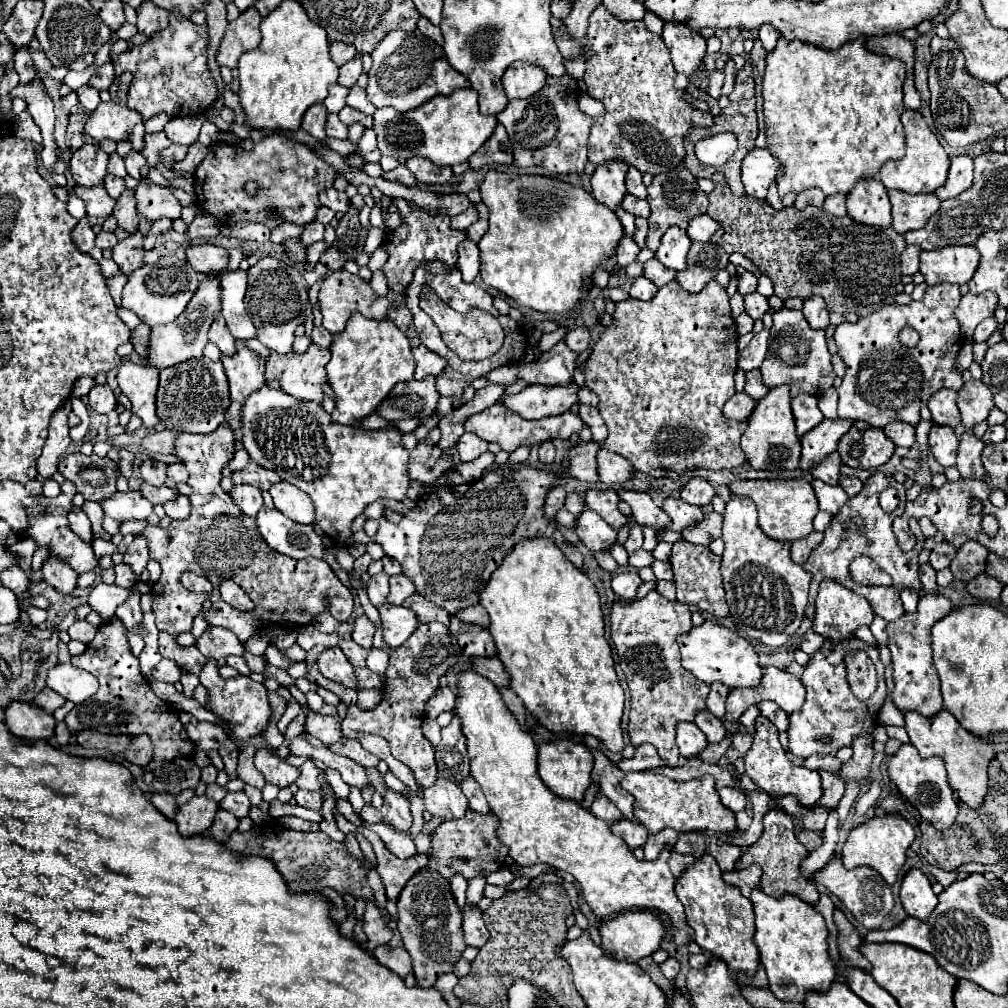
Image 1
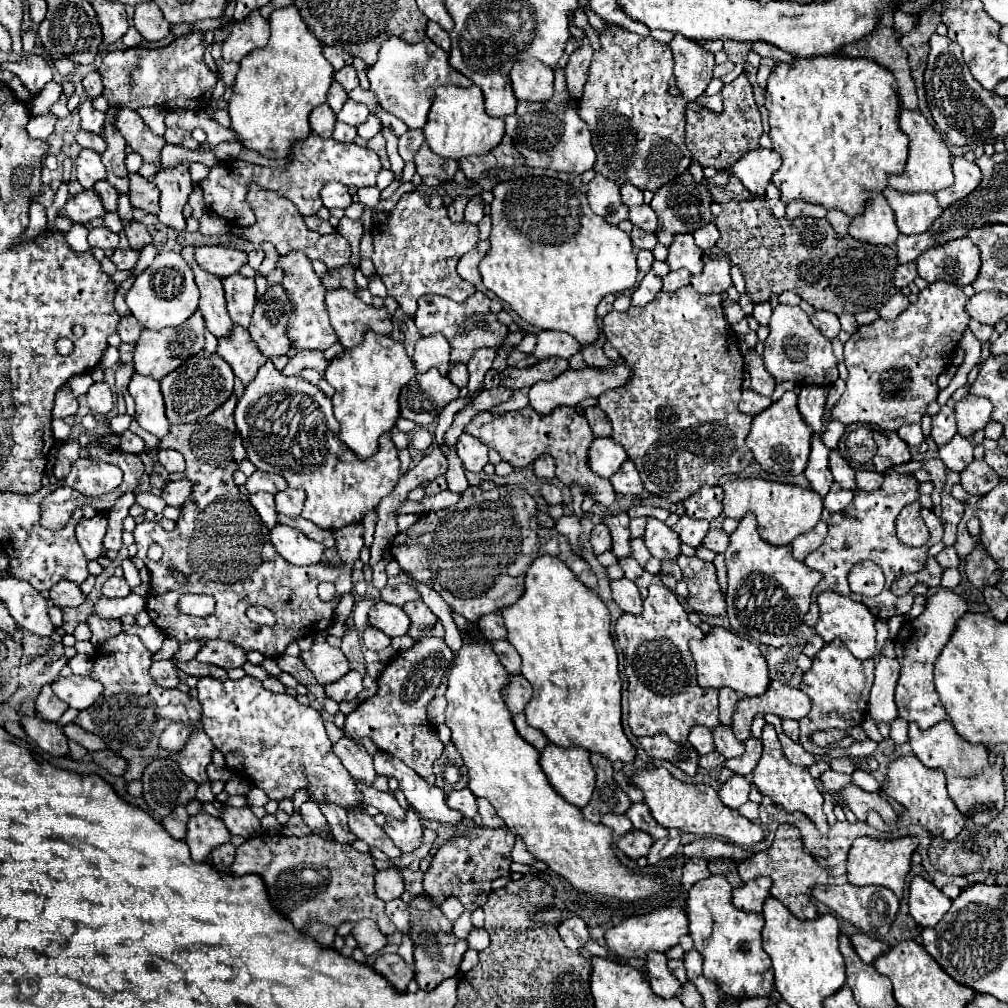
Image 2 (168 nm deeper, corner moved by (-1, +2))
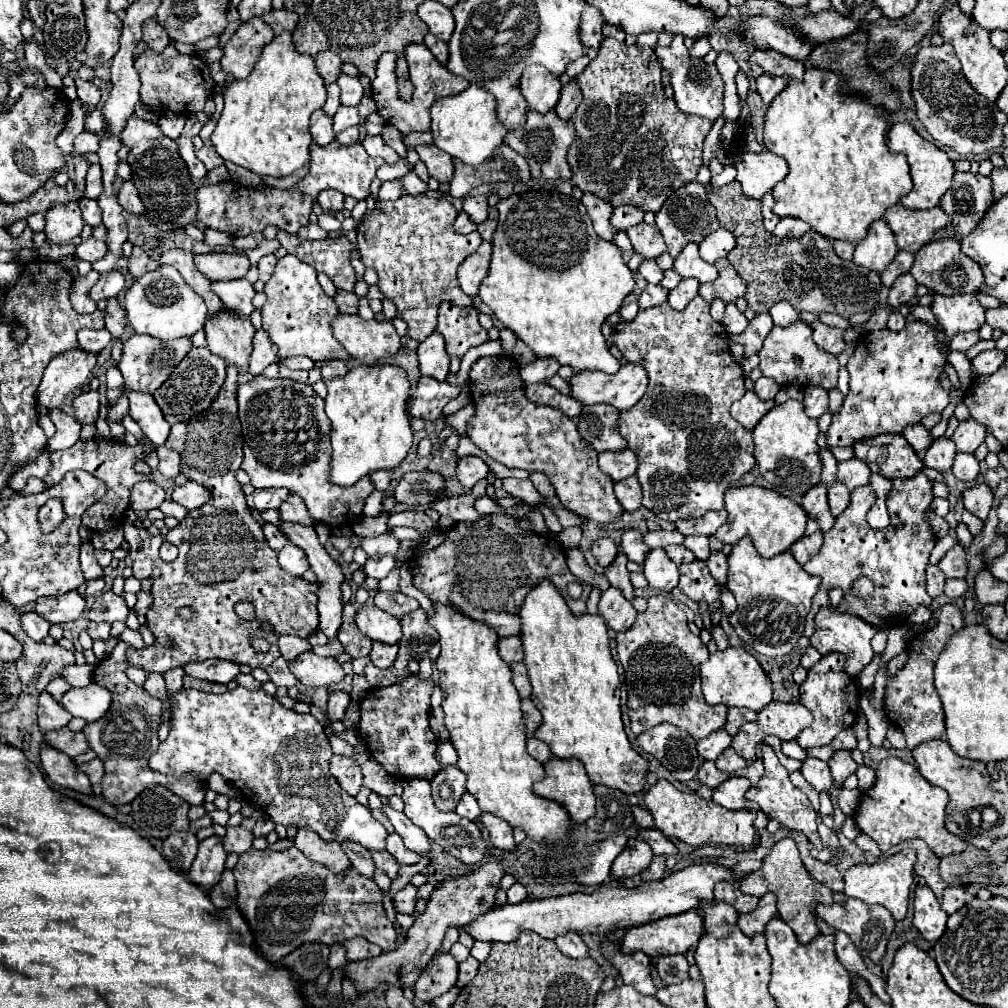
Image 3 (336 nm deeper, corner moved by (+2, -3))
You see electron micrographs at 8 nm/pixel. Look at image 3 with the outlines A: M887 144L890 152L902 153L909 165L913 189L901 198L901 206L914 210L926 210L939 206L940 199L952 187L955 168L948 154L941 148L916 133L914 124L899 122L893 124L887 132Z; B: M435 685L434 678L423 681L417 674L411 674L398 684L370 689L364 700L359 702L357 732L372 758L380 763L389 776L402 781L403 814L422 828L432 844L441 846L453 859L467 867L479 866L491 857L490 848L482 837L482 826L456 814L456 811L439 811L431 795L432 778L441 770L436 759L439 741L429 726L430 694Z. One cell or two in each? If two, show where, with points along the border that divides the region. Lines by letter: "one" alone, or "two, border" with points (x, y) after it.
A: one
B: two, border (402, 781), (413, 777), (425, 777), (430, 781)

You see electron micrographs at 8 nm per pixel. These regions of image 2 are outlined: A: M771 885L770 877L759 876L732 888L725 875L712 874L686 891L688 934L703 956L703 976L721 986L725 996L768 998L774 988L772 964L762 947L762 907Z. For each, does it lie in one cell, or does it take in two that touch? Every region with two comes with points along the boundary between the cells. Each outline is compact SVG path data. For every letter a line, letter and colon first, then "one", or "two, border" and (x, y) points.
A: two, border (732, 888), (731, 902), (735, 906), (743, 910), (761, 913)

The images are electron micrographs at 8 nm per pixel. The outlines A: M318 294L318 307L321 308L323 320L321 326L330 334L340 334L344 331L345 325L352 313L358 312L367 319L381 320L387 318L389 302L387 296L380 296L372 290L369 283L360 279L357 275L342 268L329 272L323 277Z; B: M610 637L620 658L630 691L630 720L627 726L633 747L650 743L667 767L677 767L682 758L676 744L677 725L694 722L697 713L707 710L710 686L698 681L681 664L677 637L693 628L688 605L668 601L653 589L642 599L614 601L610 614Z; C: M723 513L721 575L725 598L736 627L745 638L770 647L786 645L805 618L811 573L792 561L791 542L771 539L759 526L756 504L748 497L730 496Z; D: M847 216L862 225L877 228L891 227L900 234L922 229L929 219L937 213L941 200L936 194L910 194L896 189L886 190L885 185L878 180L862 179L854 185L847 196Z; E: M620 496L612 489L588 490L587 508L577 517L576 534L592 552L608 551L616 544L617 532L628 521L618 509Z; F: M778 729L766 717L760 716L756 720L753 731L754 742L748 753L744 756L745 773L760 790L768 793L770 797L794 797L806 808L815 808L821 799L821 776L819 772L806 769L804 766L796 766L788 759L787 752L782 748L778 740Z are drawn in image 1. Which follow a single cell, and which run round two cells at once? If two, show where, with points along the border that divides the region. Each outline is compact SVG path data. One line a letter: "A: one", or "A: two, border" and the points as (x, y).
A: one
B: one
C: one
D: two, border (888, 190), (890, 208), (891, 225)
E: two, border (586, 508), (593, 510), (616, 532)
F: one

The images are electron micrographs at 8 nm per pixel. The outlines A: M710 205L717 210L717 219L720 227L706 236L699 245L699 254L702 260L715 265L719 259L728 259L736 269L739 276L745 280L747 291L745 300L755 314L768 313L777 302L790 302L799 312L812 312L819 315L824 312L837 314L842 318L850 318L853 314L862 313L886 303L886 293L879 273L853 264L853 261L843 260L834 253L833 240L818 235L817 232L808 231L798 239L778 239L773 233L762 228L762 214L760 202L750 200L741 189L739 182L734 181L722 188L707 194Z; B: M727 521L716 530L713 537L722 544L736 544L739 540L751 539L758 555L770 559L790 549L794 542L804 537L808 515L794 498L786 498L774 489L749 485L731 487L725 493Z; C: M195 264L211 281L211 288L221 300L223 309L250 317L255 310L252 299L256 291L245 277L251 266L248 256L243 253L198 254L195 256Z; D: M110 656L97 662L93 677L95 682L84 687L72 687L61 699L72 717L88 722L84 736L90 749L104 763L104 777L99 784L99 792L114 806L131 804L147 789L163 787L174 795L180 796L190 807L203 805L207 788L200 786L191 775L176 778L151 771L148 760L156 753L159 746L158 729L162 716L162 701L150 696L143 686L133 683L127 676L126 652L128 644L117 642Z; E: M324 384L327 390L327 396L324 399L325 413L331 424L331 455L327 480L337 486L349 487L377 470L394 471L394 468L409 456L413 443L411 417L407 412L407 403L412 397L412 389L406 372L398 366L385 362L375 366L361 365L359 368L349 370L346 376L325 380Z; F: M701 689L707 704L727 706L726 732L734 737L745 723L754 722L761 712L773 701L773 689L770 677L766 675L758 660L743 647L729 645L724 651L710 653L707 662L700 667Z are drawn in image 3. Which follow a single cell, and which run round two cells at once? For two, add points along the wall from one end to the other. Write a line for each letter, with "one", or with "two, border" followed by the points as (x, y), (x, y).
A: two, border (720, 227), (730, 231), (736, 241), (733, 249), (726, 256), (727, 258)
B: one
C: two, border (245, 277), (228, 279), (211, 281)
D: two, border (93, 682), (110, 690), (112, 702), (104, 715), (88, 723)
E: one
F: two, border (727, 707), (745, 707), (752, 709), (756, 713)

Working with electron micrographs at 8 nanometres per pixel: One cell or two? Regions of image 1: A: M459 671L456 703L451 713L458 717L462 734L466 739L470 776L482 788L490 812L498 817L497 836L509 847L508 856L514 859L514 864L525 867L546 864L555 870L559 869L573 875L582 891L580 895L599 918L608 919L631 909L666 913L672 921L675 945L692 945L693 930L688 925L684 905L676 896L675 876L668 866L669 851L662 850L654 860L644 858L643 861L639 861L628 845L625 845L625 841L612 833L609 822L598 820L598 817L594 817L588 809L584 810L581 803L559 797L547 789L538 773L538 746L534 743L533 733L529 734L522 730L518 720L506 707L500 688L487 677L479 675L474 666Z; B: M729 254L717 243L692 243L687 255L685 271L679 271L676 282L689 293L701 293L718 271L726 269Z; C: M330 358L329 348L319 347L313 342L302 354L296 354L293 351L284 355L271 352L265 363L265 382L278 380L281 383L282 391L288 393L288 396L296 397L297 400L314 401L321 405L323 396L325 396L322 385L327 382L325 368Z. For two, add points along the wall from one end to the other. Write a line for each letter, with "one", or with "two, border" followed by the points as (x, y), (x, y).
A: one
B: one
C: one

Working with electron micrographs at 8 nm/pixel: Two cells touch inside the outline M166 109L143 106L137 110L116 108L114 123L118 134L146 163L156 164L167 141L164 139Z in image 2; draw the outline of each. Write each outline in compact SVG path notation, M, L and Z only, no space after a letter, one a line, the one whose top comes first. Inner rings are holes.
M143 106L137 109L139 116L143 118L144 123L152 129L152 133L159 137L164 137L166 124L164 117L166 116L166 109L159 109L159 107Z
M116 108L113 125L126 144L134 153L141 155L144 162L158 163L159 153L167 141L152 133L137 110Z

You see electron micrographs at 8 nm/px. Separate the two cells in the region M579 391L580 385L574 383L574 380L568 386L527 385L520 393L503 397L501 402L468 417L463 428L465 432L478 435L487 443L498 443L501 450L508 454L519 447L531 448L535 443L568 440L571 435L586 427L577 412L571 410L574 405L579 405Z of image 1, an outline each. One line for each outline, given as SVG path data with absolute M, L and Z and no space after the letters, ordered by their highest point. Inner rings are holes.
M574 380L568 386L547 386L540 384L527 385L524 390L516 395L501 398L501 403L505 408L510 409L523 419L538 420L543 417L553 417L562 415L571 410L574 405L579 405L580 385L574 383Z
M501 402L490 405L487 409L482 410L480 414L474 414L468 417L463 428L465 432L478 435L480 439L484 439L487 443L498 443L502 451L513 453L519 447L527 446L531 448L535 443L542 444L545 441L554 441L555 439L570 439L571 435L578 433L586 427L577 412L572 410L556 415L553 417L543 417L543 419L529 420L523 419L520 415L510 412Z

